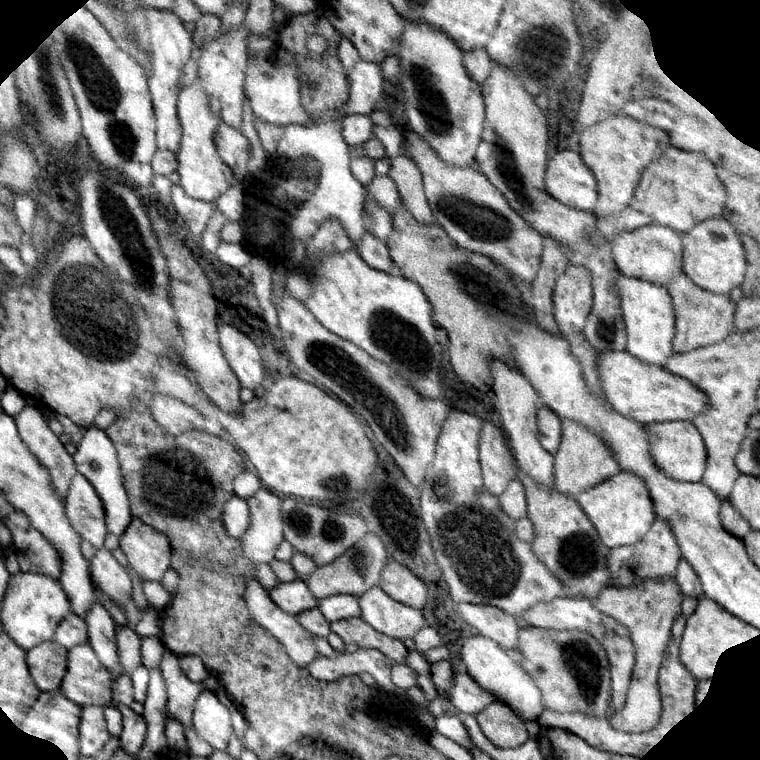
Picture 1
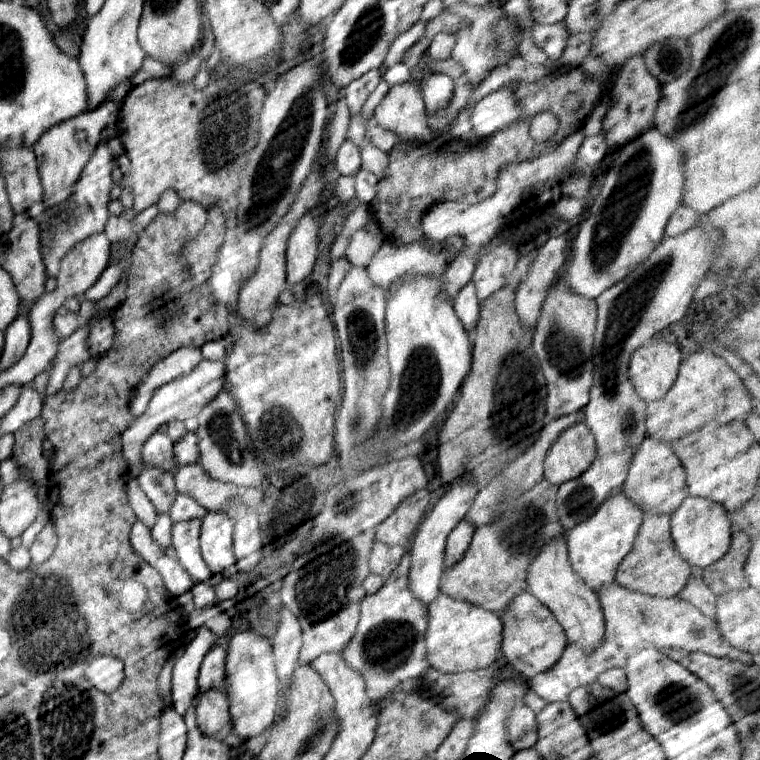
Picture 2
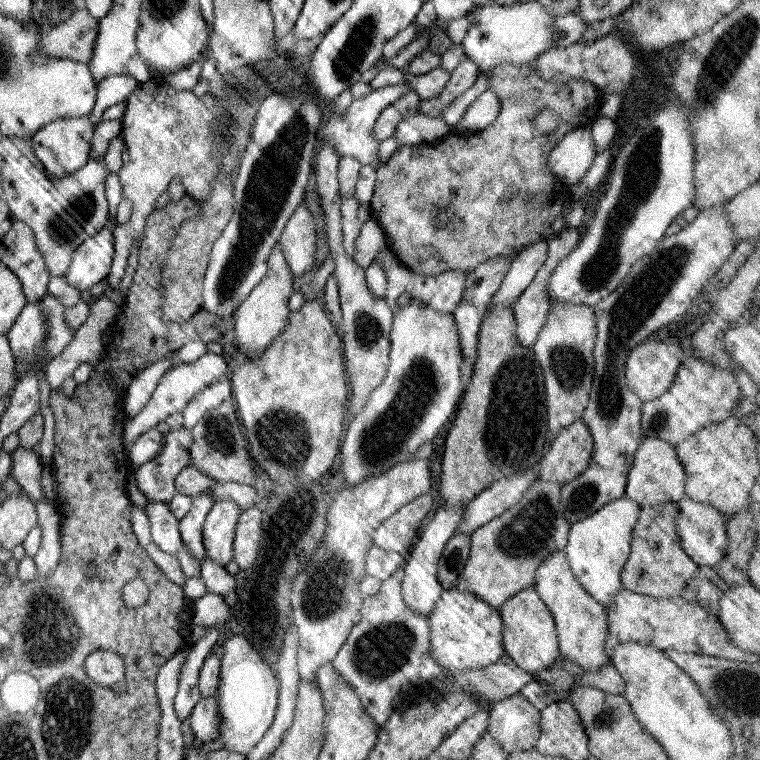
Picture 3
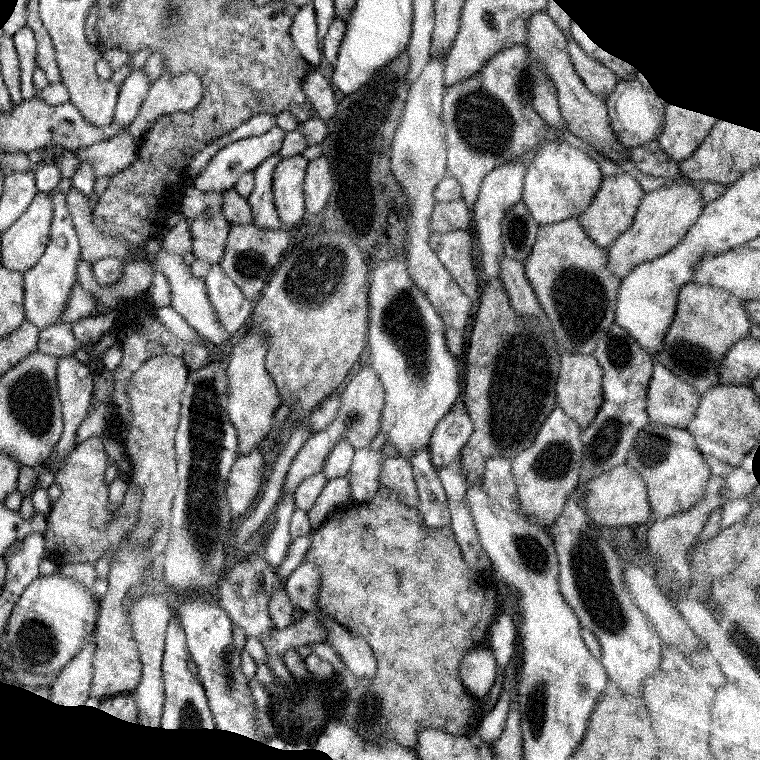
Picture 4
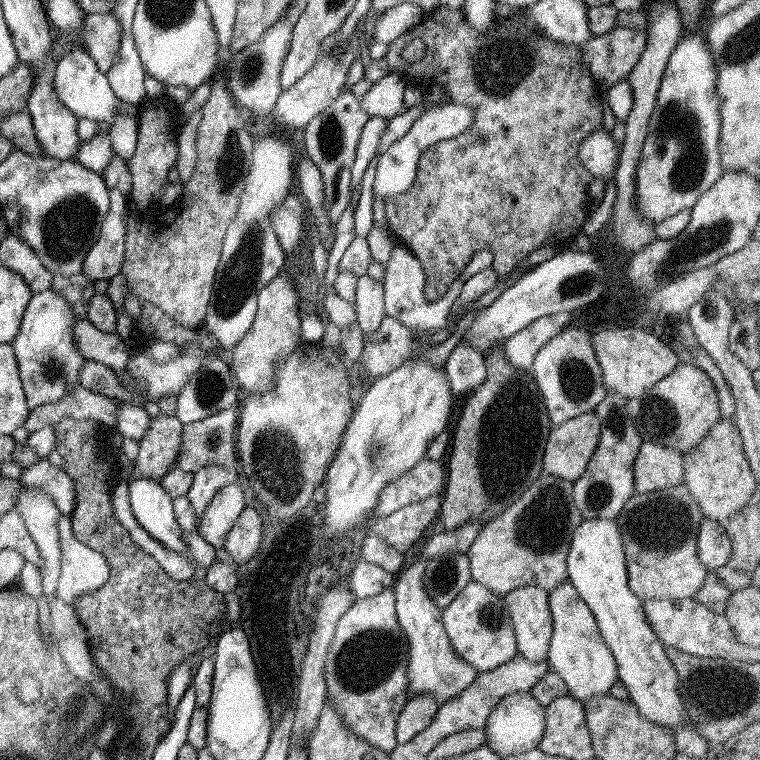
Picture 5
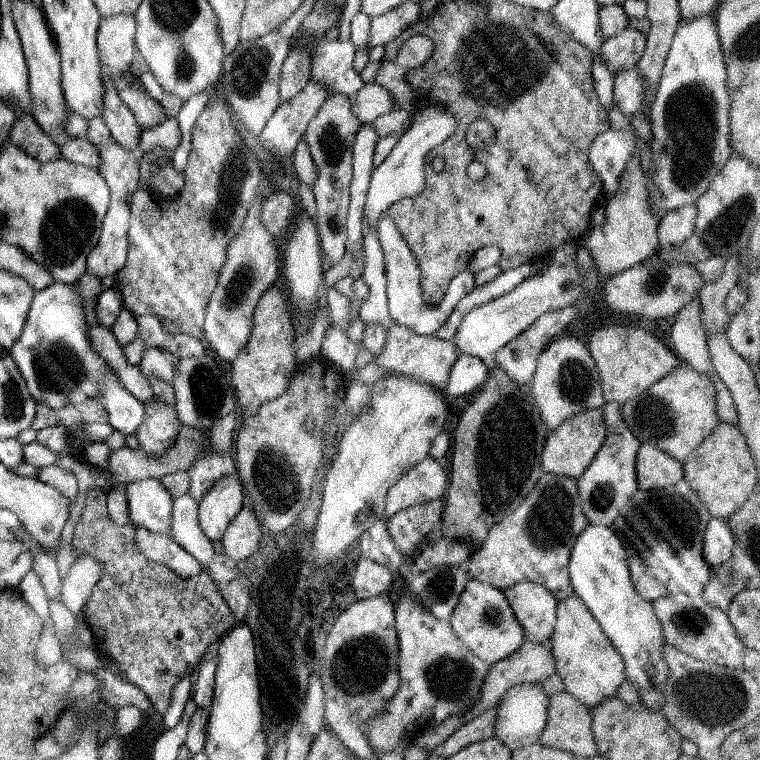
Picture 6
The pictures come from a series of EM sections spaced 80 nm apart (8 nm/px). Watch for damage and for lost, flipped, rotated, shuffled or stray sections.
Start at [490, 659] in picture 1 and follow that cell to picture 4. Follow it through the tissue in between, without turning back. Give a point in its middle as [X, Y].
[380, 25]

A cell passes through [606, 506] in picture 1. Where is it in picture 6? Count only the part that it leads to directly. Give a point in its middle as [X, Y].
[484, 621]

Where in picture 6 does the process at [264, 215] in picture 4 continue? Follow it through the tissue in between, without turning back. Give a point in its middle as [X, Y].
[209, 467]

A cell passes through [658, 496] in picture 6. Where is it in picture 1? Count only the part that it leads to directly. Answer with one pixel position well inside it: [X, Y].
[702, 319]

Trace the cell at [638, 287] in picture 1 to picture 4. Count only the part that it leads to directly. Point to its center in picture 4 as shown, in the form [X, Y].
[647, 304]

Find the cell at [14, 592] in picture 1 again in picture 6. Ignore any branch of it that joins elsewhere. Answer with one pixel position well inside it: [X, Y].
[0, 301]

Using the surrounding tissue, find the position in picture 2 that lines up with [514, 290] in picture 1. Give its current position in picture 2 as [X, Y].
[538, 412]

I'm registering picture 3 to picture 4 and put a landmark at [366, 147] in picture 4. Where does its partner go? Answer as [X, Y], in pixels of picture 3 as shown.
[278, 590]

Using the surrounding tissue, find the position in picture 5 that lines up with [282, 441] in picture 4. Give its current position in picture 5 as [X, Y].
[314, 286]

